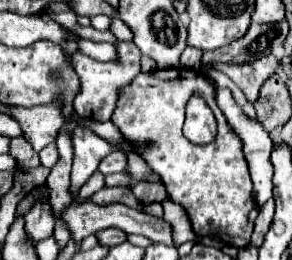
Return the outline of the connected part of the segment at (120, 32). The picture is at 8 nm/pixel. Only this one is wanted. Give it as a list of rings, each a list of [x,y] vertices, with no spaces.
[[[112,17],[110,33],[114,33],[114,37],[120,39],[120,41],[132,41],[132,31],[130,31],[130,29],[126,27],[126,23],[120,21],[118,17]]]

